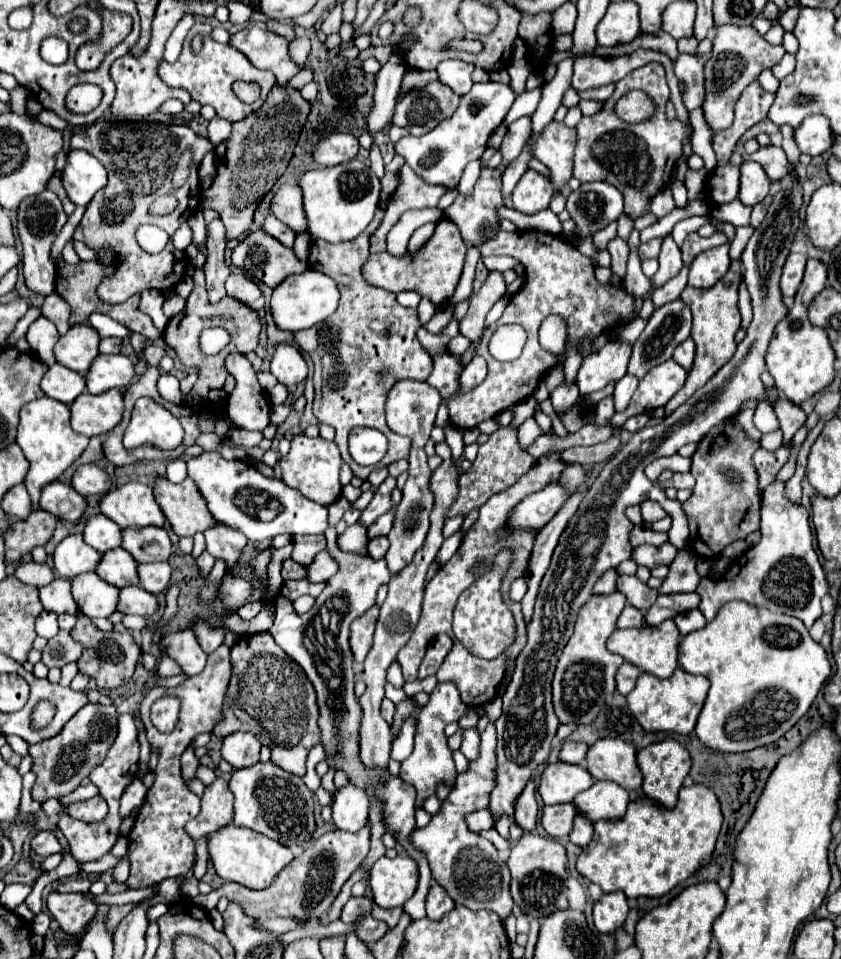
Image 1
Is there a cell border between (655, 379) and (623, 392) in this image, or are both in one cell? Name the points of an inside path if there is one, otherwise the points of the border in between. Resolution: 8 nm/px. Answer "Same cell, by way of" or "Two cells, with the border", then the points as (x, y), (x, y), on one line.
Two cells, with the border (616, 412), (621, 412), (623, 409), (626, 409), (630, 405), (630, 400), (632, 400), (633, 393), (636, 393), (640, 380)

